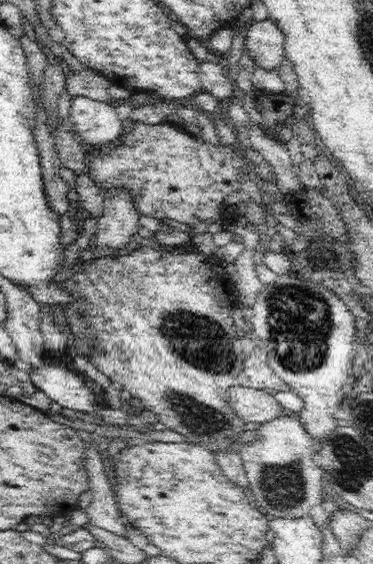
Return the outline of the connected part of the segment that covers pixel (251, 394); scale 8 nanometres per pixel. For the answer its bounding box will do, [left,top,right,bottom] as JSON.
[228,384,283,423]

